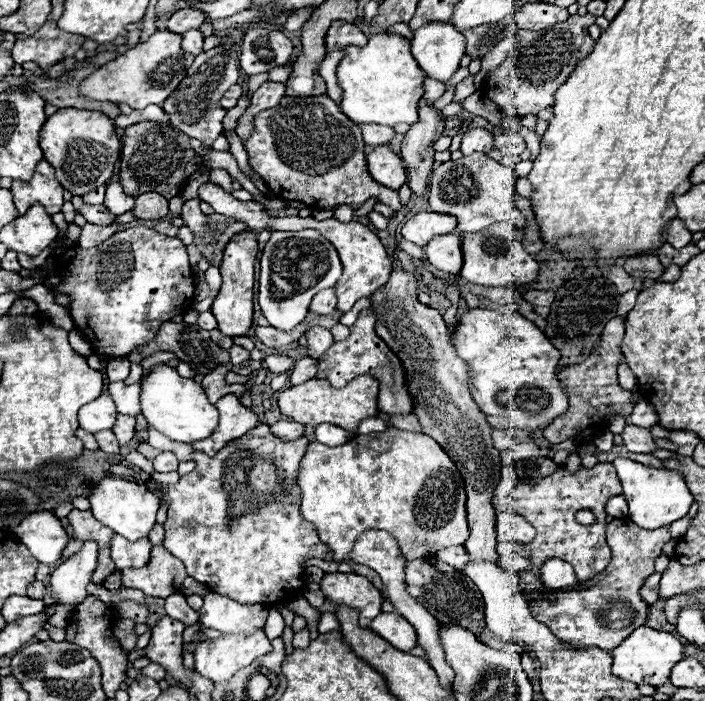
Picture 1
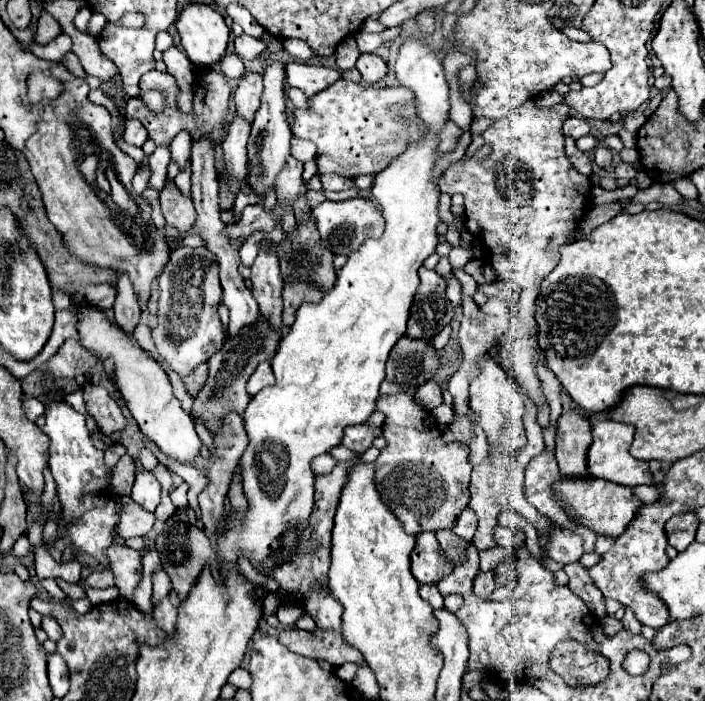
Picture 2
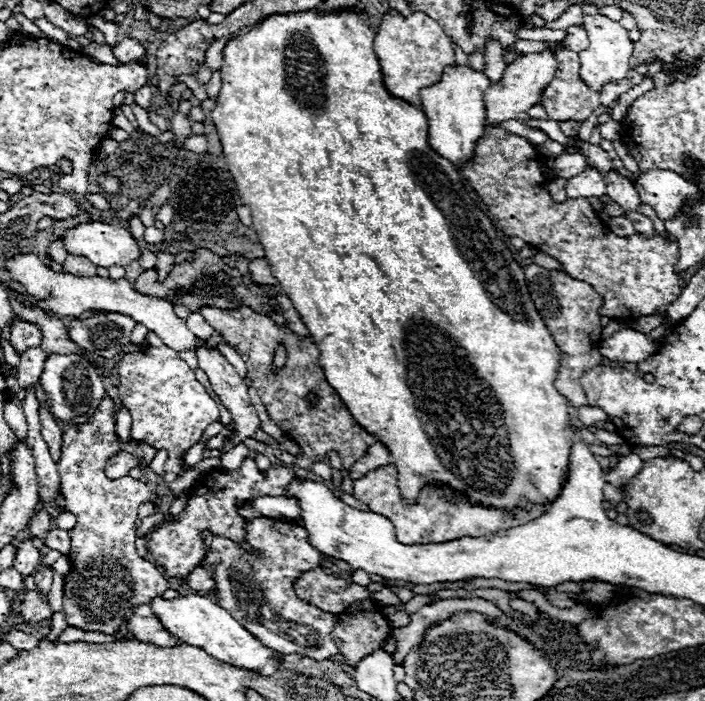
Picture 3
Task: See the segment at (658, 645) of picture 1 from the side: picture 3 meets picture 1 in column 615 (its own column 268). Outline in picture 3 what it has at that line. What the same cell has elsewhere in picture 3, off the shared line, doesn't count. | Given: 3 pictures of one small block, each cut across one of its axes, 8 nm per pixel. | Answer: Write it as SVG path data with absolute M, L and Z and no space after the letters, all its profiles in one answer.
M190 594L190 596L178 596L172 600L164 600L164 598L154 598L150 602L150 608L154 612L154 616L160 620L160 624L168 630L168 634L176 636L178 640L192 644L192 646L200 646L204 648L210 656L228 662L232 666L238 668L246 668L246 670L258 670L264 676L270 676L276 670L276 664L280 660L282 654L266 648L260 644L260 640L256 640L242 624L238 624L224 608L220 608L218 604L214 604L210 598L206 596L198 596L198 594Z

